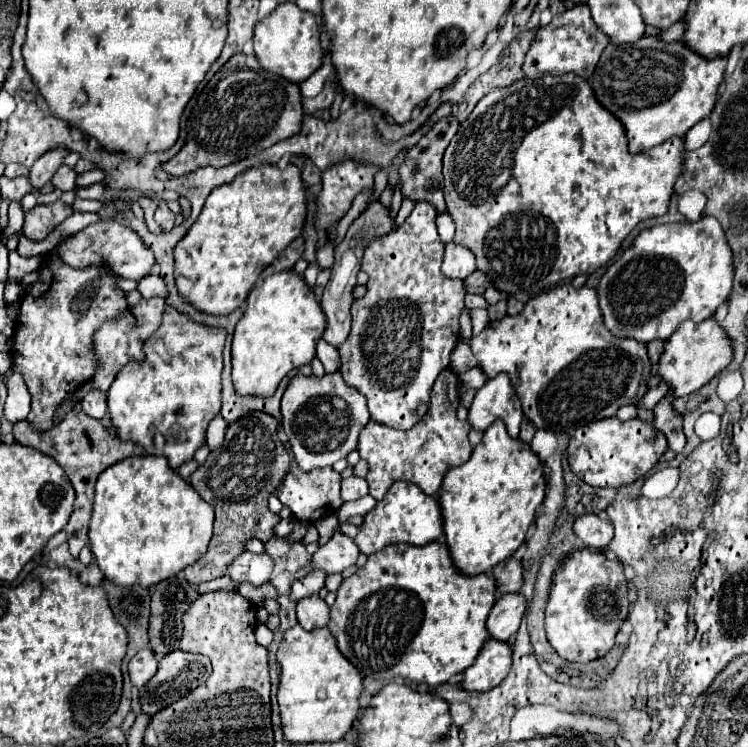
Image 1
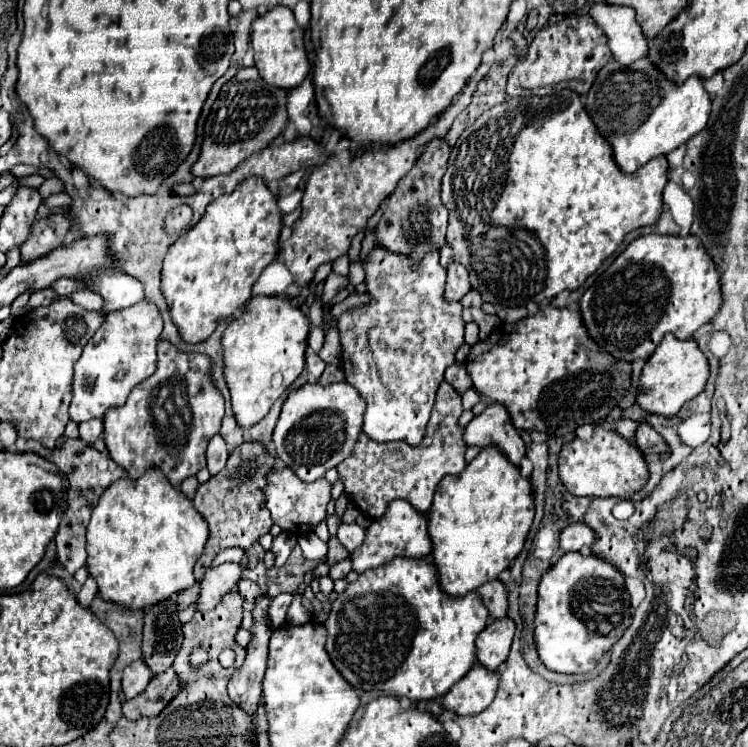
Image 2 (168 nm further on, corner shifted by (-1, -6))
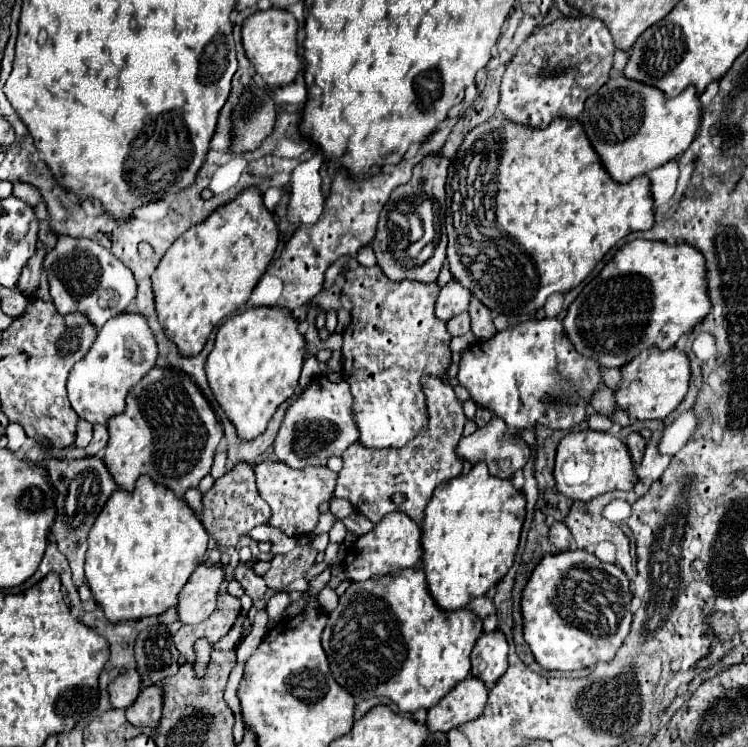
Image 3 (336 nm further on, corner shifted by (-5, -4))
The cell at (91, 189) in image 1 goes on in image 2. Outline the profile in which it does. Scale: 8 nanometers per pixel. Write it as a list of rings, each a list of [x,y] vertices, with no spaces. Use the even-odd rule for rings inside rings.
[[[55,193],[55,195],[49,195],[47,199],[43,199],[43,205],[47,207],[67,207],[71,203],[71,197],[67,193]]]

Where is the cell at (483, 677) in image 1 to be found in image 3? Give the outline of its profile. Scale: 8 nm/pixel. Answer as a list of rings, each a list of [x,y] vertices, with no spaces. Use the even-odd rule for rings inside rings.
[[[467,677],[457,683],[437,705],[429,709],[427,725],[431,731],[449,731],[461,723],[477,719],[485,711],[489,691],[477,677]]]

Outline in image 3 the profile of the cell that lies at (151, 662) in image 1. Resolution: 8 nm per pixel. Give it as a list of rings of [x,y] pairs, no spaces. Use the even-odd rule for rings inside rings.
[[[129,667],[125,671],[125,675],[117,677],[111,685],[109,685],[109,693],[111,693],[111,705],[115,709],[127,709],[139,695],[141,691],[141,673],[137,673],[137,667]]]

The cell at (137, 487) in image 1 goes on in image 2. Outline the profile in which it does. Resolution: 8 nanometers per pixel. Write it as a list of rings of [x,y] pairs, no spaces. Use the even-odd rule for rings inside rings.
[[[147,471],[135,481],[125,477],[113,483],[113,487],[101,495],[97,507],[93,509],[87,525],[87,571],[97,581],[99,595],[105,601],[125,609],[145,609],[195,585],[193,565],[203,553],[207,535],[209,527],[205,527],[205,519],[197,515],[191,501],[179,489],[175,489],[161,475],[161,471]]]

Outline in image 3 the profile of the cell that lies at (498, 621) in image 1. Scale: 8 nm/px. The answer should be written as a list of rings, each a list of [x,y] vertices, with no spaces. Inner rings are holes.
[[[503,631],[483,633],[471,653],[471,673],[485,683],[495,683],[507,669],[507,637]]]

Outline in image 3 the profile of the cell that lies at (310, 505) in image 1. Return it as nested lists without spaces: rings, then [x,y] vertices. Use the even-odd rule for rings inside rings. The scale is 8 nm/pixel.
[[[261,461],[253,469],[257,475],[259,495],[269,503],[269,507],[273,511],[269,525],[283,529],[291,537],[309,535],[317,525],[319,505],[333,497],[337,473],[333,473],[327,467],[307,467],[307,469],[297,471],[281,461]]]

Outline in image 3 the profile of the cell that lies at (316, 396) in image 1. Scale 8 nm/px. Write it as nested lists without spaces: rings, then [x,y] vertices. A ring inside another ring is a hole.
[[[319,375],[315,377],[309,387],[287,407],[285,415],[283,415],[283,421],[281,421],[281,427],[277,431],[277,437],[275,437],[275,443],[273,443],[273,449],[275,449],[275,455],[279,461],[287,463],[289,467],[293,469],[305,469],[307,465],[327,465],[327,459],[337,455],[341,457],[345,453],[345,449],[349,445],[353,445],[357,441],[357,423],[353,421],[353,397],[349,393],[349,383],[347,381],[339,381],[339,383],[333,383],[329,381],[327,377]]]

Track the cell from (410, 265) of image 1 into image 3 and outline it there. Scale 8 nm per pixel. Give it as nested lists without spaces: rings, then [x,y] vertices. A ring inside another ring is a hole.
[[[379,265],[373,267],[357,267],[347,271],[345,275],[345,287],[343,293],[351,299],[353,309],[351,309],[351,323],[343,333],[343,377],[345,381],[351,385],[351,395],[355,399],[353,403],[353,415],[355,415],[355,423],[359,427],[359,441],[365,447],[371,449],[383,449],[383,447],[401,447],[405,443],[409,443],[413,437],[417,437],[417,433],[421,433],[421,429],[425,429],[425,425],[429,423],[427,413],[425,413],[425,393],[421,389],[421,377],[429,375],[429,377],[441,377],[441,381],[449,381],[449,365],[451,365],[451,349],[449,349],[449,341],[451,341],[451,333],[447,333],[447,321],[441,321],[435,315],[435,301],[439,295],[439,285],[437,281],[433,283],[421,283],[421,281],[389,281],[389,277],[385,277],[385,273],[381,271]]]

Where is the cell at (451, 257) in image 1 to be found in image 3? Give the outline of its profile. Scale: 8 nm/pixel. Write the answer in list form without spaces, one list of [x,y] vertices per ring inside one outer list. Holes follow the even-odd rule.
[[[451,279],[439,293],[437,297],[437,305],[435,305],[435,313],[439,319],[447,321],[463,311],[467,311],[469,307],[469,299],[471,299],[471,291],[465,289],[457,279]]]

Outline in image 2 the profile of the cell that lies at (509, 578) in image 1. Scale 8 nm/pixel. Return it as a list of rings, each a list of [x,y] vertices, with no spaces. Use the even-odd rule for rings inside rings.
[[[489,581],[477,589],[483,605],[489,611],[491,619],[503,619],[507,613],[507,591],[501,581]]]

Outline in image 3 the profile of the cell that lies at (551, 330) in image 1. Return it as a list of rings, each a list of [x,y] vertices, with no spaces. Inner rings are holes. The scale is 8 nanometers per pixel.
[[[529,317],[515,327],[495,333],[495,337],[491,337],[489,341],[477,341],[473,347],[463,351],[457,379],[471,393],[471,399],[475,403],[495,411],[507,423],[507,427],[515,427],[517,431],[521,431],[529,425],[545,425],[549,429],[569,431],[585,419],[591,397],[603,385],[601,371],[603,367],[597,365],[597,361],[581,357],[581,353],[577,353],[573,345],[569,345],[569,337],[565,337],[563,323],[557,317]]]

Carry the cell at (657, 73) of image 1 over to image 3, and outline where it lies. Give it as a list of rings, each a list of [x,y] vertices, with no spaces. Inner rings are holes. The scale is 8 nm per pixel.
[[[623,73],[611,77],[589,101],[581,123],[595,151],[599,153],[603,167],[619,183],[629,183],[637,175],[645,175],[673,157],[681,155],[701,125],[701,101],[697,89],[689,87],[677,97],[663,99],[665,95],[651,85],[629,81]]]

